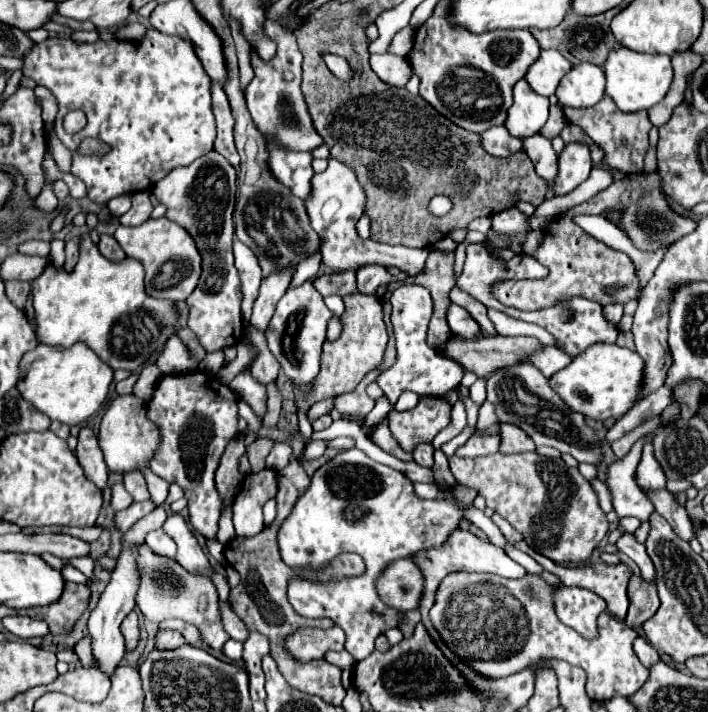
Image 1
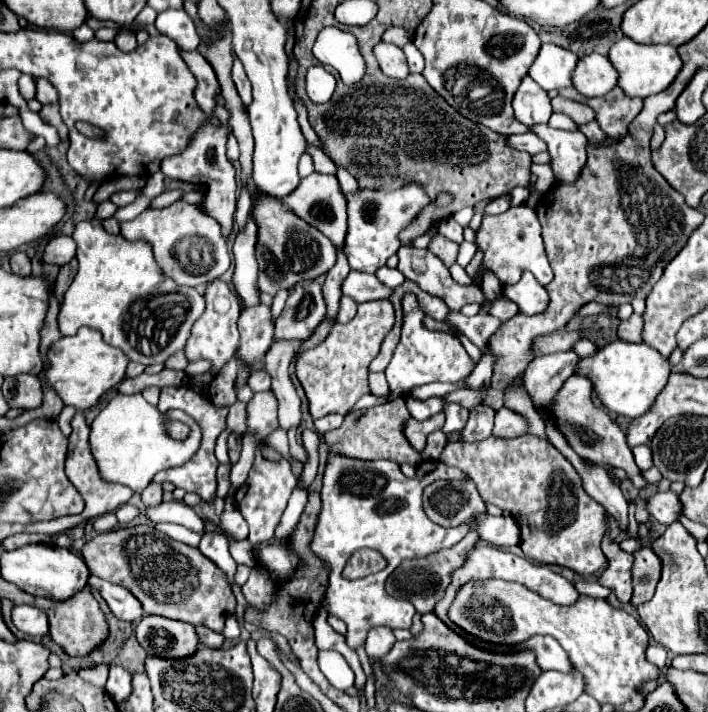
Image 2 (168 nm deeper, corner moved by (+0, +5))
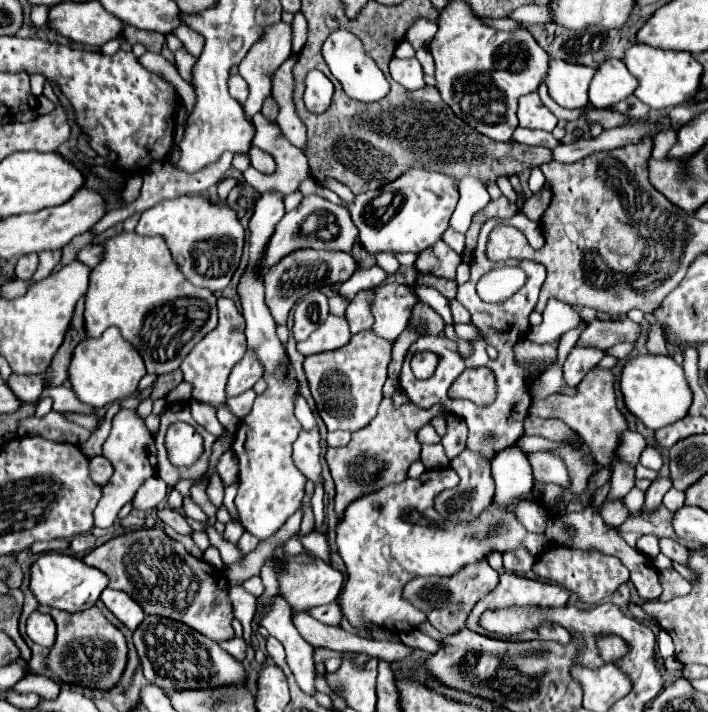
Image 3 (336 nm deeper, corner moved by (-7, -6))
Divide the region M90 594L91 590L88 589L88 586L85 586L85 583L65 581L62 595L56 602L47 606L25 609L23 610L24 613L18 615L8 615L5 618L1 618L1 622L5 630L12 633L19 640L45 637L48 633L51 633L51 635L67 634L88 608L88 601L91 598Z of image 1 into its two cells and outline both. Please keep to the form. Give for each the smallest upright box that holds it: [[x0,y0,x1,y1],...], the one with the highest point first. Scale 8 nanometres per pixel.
[[23,581,91,635],[1,613,49,640]]

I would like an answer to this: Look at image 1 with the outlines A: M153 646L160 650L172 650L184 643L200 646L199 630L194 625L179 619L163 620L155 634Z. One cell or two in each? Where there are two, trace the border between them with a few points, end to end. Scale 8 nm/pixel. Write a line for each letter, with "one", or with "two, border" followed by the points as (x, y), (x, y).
A: two, border (159, 629), (173, 628), (181, 634), (185, 642)

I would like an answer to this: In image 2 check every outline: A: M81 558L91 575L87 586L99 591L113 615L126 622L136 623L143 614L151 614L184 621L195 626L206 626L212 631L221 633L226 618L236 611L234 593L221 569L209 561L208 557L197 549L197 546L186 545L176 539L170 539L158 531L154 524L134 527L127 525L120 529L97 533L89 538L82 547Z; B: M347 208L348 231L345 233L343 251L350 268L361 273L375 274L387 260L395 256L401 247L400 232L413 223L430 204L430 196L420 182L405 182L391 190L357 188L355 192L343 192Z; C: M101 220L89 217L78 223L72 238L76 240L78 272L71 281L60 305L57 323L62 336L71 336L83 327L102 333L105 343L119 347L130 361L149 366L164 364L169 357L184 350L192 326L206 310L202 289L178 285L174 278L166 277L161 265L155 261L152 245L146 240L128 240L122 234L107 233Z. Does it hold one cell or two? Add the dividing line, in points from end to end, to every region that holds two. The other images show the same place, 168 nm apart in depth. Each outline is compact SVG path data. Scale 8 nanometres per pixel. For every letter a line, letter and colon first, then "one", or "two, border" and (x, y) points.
A: two, border (91, 575), (93, 574), (115, 584), (121, 584), (139, 602), (144, 613)
B: one
C: one

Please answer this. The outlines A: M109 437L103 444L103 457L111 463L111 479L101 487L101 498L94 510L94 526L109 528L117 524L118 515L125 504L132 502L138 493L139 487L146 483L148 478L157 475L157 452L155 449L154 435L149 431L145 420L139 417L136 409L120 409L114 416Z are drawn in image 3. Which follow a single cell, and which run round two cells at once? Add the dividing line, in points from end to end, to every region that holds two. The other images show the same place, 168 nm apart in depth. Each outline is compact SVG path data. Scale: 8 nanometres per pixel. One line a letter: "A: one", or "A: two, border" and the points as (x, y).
A: one

